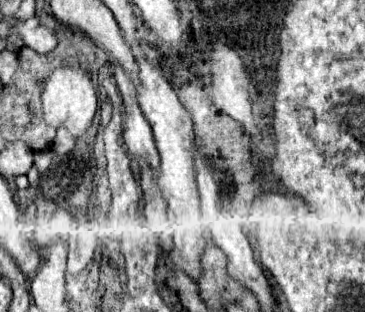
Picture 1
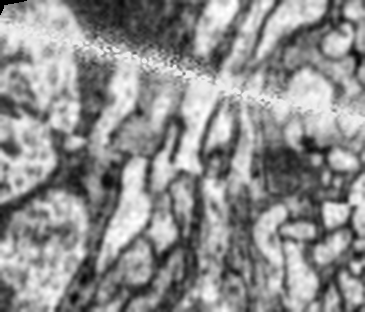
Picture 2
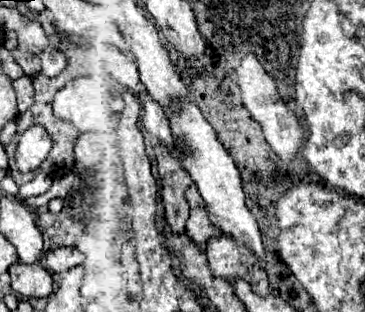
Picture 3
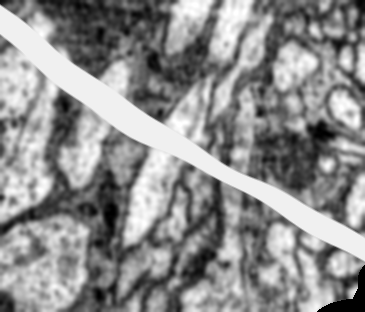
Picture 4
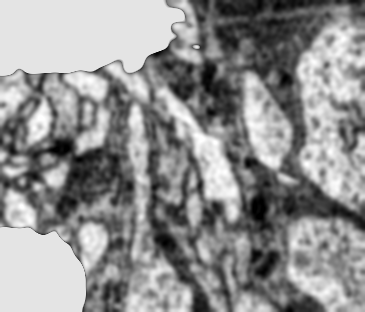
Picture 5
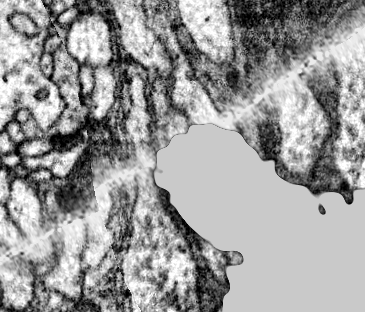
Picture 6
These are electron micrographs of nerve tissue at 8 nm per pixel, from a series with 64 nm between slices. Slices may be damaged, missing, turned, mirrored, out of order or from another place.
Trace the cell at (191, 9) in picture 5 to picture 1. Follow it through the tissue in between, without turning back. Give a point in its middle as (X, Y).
(160, 14)

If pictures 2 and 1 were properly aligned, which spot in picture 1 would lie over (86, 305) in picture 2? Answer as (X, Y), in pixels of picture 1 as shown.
(264, 310)

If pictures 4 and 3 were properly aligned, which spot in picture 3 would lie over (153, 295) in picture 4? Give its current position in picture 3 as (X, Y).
(224, 279)

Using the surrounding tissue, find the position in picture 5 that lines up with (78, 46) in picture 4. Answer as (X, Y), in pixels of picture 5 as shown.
(281, 49)

